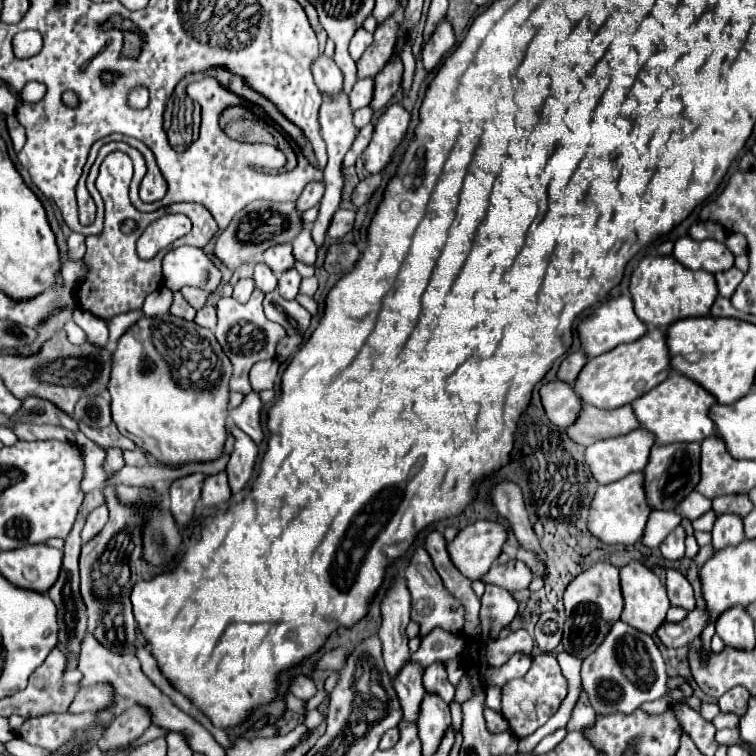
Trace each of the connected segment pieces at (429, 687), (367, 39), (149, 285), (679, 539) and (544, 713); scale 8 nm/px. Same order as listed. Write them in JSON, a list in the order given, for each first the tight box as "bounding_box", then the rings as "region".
[{"bounding_box":[424,661,454,703],"region":[[[438,661],[432,663],[424,671],[424,689],[428,693],[442,697],[446,703],[450,703],[454,699],[454,685],[448,681],[448,675],[446,675],[442,663],[438,663]]]},{"bounding_box":[350,29,372,61],"region":[[[358,29],[350,41],[350,57],[358,61],[370,43],[372,43],[372,33],[368,33],[366,29]]]},{"bounding_box":[76,151,162,319],"region":[[[114,151],[102,161],[100,175],[96,179],[96,187],[106,205],[106,221],[102,235],[86,237],[84,263],[88,267],[88,273],[76,285],[76,301],[80,301],[82,311],[90,311],[100,319],[142,309],[146,295],[162,285],[162,265],[160,265],[162,255],[158,253],[152,261],[144,261],[136,253],[136,235],[140,235],[140,231],[144,231],[152,221],[156,221],[156,211],[140,213],[138,209],[132,207],[128,199],[130,177],[132,177],[130,157],[126,153]]]},{"bounding_box":[660,527,686,561],"region":[[[676,527],[662,543],[660,543],[660,553],[664,555],[664,559],[668,561],[678,561],[684,557],[684,539],[686,533],[682,527]]]},{"bounding_box":[502,655,568,739],"region":[[[552,655],[534,657],[530,671],[522,679],[512,679],[502,689],[502,713],[508,719],[512,733],[520,739],[534,733],[558,711],[566,693],[568,693],[568,685],[558,667],[558,661]]]}]

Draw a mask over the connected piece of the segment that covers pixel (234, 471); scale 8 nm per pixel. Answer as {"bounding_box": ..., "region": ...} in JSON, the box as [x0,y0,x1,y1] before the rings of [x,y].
{"bounding_box":[226,427,258,495],"region":[[[232,427],[230,433],[234,435],[236,443],[234,449],[230,453],[228,465],[226,465],[226,473],[228,473],[228,483],[232,489],[232,495],[242,495],[252,471],[254,471],[254,461],[258,455],[258,447],[256,443],[238,427]]]}

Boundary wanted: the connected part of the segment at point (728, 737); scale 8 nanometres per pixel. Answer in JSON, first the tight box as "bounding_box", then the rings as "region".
{"bounding_box":[715,728,741,746],"region":[[[739,728],[717,730],[715,739],[719,744],[732,746],[741,745]]]}

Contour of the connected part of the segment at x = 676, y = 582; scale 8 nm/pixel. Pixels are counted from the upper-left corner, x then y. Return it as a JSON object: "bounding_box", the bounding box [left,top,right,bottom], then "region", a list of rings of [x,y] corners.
{"bounding_box":[666,567,696,611],"region":[[[672,567],[666,569],[666,589],[668,589],[670,603],[674,607],[682,607],[686,611],[690,611],[690,609],[696,607],[692,585],[688,583],[688,579],[680,571],[676,571]]]}

